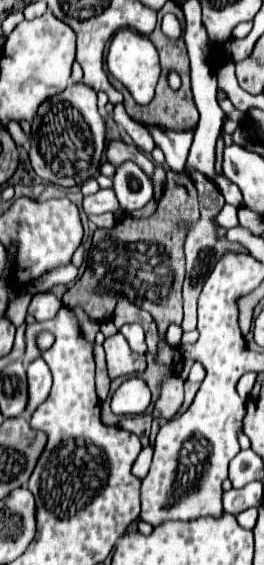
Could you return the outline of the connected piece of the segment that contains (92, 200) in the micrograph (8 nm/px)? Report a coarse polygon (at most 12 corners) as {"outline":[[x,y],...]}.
{"outline":[[99,189],[83,199],[87,215],[117,213],[113,189]]}

